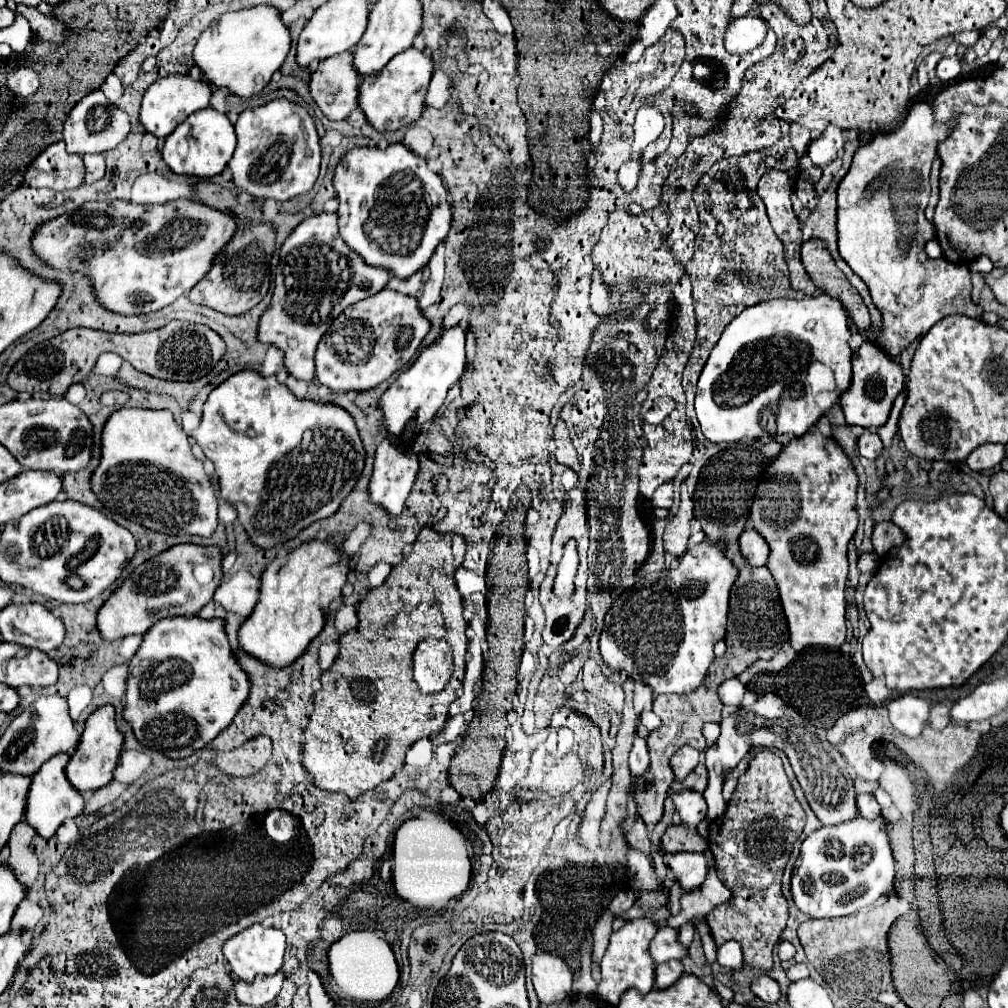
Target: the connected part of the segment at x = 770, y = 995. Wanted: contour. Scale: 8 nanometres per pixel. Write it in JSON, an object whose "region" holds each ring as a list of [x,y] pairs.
{"region":[[[759,977],[759,979],[755,979],[753,981],[753,985],[751,985],[751,989],[753,989],[753,993],[759,997],[759,999],[763,999],[765,1003],[777,1003],[777,999],[779,999],[779,985],[773,981],[773,979],[769,979],[769,977]]]}

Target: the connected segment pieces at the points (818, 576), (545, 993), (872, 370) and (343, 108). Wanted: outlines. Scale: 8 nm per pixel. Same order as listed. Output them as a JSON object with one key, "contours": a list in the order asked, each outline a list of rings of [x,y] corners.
{"contours":[[[[807,431],[803,437],[793,437],[781,449],[781,455],[771,461],[763,479],[765,481],[757,485],[749,519],[771,551],[765,567],[771,571],[779,589],[781,607],[789,627],[789,643],[797,653],[813,645],[837,649],[846,639],[847,545],[857,529],[855,499],[859,477],[855,467],[833,437],[823,437],[821,431]]],[[[537,953],[533,957],[533,987],[541,1003],[557,1003],[571,995],[573,973],[569,965],[551,953]]],[[[865,341],[859,347],[859,351],[855,351],[855,355],[853,355],[851,387],[839,399],[839,405],[845,413],[847,425],[859,425],[859,427],[865,427],[865,429],[885,425],[889,411],[893,407],[893,401],[903,391],[903,387],[905,387],[905,375],[901,371],[901,365],[895,363],[873,341]]],[[[339,53],[335,57],[329,57],[327,61],[321,61],[317,71],[311,73],[311,97],[313,101],[319,105],[321,113],[329,119],[329,121],[343,121],[355,107],[357,107],[357,97],[359,97],[359,83],[361,83],[361,75],[355,71],[353,67],[353,55],[347,53]]]]}

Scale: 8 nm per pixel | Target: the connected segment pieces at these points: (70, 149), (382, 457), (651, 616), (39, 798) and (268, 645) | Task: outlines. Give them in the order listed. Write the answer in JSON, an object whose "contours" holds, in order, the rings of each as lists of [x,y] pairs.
{"contours":[[[[101,89],[89,93],[87,97],[83,97],[69,113],[67,121],[65,121],[65,143],[67,143],[67,153],[77,153],[77,155],[85,155],[85,153],[105,153],[113,147],[117,147],[129,133],[129,117],[127,113],[123,113],[121,109],[117,109],[115,105],[109,103],[109,99],[103,95]]],[[[387,437],[383,439],[383,443],[377,447],[377,455],[375,455],[375,465],[373,465],[373,475],[369,481],[369,501],[379,505],[381,509],[385,509],[391,517],[401,515],[405,499],[411,493],[411,485],[415,483],[419,471],[419,461],[417,455],[409,449],[403,451],[399,447],[395,447]]],[[[703,541],[693,545],[679,561],[677,569],[665,569],[639,579],[631,589],[621,593],[605,615],[605,625],[599,637],[599,653],[605,665],[613,671],[623,671],[627,677],[647,683],[653,693],[691,693],[695,691],[709,665],[715,659],[713,645],[725,637],[729,593],[739,569],[723,555],[723,545]]],[[[61,753],[51,757],[47,763],[43,763],[43,767],[39,769],[39,773],[35,773],[31,777],[31,785],[29,785],[29,793],[27,793],[27,809],[25,809],[25,821],[45,839],[53,837],[57,827],[65,821],[65,819],[73,819],[83,811],[83,797],[81,793],[77,793],[71,783],[67,781],[65,775],[65,765],[69,761],[69,755]]],[[[311,541],[289,551],[285,557],[277,557],[263,573],[259,587],[259,601],[251,615],[243,621],[237,631],[239,649],[249,653],[257,661],[263,661],[275,669],[283,669],[295,663],[307,649],[307,645],[321,633],[323,629],[323,611],[329,611],[329,605],[341,599],[341,587],[347,583],[349,575],[349,557],[343,559],[339,549],[329,541]]]]}

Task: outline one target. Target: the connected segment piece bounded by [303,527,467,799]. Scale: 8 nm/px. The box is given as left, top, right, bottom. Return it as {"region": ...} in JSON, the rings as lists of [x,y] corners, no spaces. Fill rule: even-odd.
{"region":[[[425,527],[425,529],[419,533],[417,541],[413,543],[411,553],[405,555],[403,561],[397,563],[397,565],[393,567],[393,571],[391,571],[391,575],[385,579],[385,583],[383,583],[379,589],[369,589],[367,595],[365,595],[365,599],[361,599],[361,603],[359,603],[359,607],[357,607],[359,625],[357,625],[355,629],[351,629],[349,633],[345,633],[345,635],[339,637],[339,655],[337,655],[333,667],[321,675],[321,689],[315,693],[315,699],[313,699],[315,711],[311,713],[309,725],[305,727],[303,765],[305,765],[305,769],[311,773],[313,783],[315,783],[319,789],[323,789],[323,791],[339,791],[339,793],[345,793],[349,799],[357,799],[361,793],[375,789],[381,781],[391,779],[393,773],[395,773],[397,769],[403,767],[403,763],[405,763],[405,753],[407,753],[407,749],[409,749],[417,739],[421,739],[421,737],[431,737],[431,735],[435,735],[435,733],[439,733],[439,731],[443,729],[443,725],[445,725],[445,721],[447,721],[447,713],[449,713],[449,703],[455,699],[455,691],[461,687],[463,671],[465,671],[465,659],[463,659],[463,657],[465,657],[465,651],[467,651],[467,637],[465,637],[467,621],[463,619],[463,603],[461,603],[461,595],[459,595],[457,585],[455,585],[455,579],[453,579],[455,569],[463,563],[465,547],[467,547],[467,545],[465,545],[465,539],[463,539],[461,535],[451,535],[451,533],[443,535],[443,533],[433,531],[431,527]],[[425,637],[441,637],[441,639],[445,639],[445,641],[451,645],[453,657],[455,657],[455,673],[453,673],[451,681],[447,683],[445,691],[433,693],[433,695],[423,695],[423,693],[419,693],[419,691],[417,691],[417,685],[413,683],[411,655],[413,655],[417,643],[419,643],[421,639],[425,639]]]}

